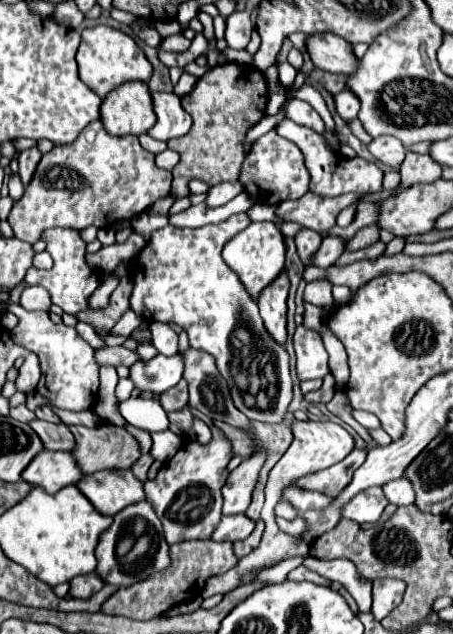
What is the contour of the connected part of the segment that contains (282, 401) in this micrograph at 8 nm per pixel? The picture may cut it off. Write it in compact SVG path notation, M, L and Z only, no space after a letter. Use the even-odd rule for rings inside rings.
M241 212L213 226L177 228L167 224L151 232L145 248L129 260L133 280L129 302L131 310L141 318L181 326L189 334L191 348L211 354L219 374L229 384L235 406L249 420L277 424L293 398L289 356L265 326L261 328L257 300L221 258L225 242L249 224L249 216ZM239 326L247 326L247 332L237 332Z

